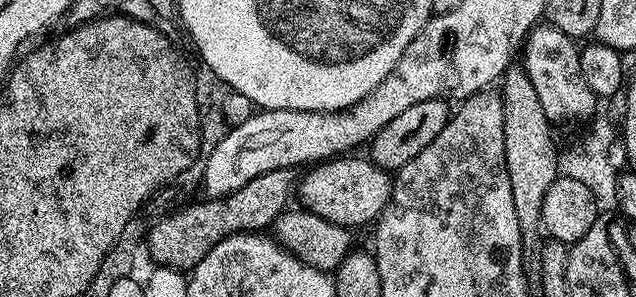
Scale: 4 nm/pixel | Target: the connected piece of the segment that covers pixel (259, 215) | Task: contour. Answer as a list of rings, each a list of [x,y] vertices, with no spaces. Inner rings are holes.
[[[296,169],[269,170],[269,174],[261,174],[257,178],[253,178],[253,182],[245,182],[245,186],[241,186],[241,190],[235,190],[231,195],[205,198],[203,202],[197,202],[161,219],[152,230],[150,227],[145,244],[148,244],[149,254],[155,260],[153,262],[156,265],[190,270],[217,242],[223,241],[227,236],[237,232],[259,232],[270,229],[274,225],[275,219],[287,211],[296,192]]]

